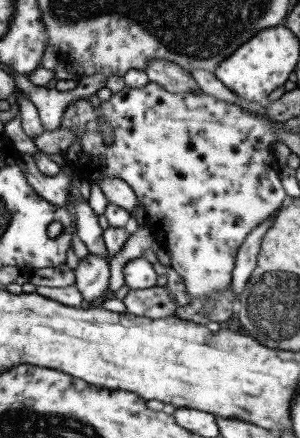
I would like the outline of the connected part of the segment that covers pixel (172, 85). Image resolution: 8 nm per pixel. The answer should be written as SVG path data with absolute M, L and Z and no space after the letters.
M154 59L147 62L145 68L148 80L163 85L169 92L201 92L194 77L187 71L181 69L177 63L166 61L165 59Z

